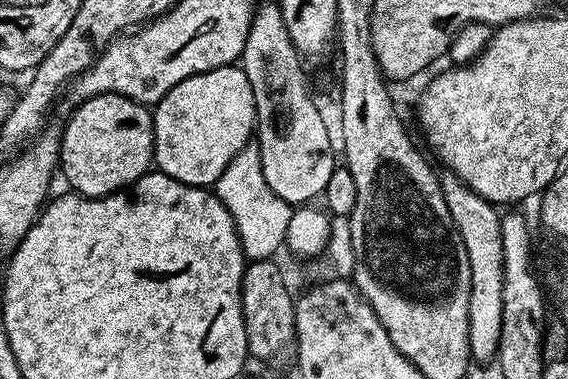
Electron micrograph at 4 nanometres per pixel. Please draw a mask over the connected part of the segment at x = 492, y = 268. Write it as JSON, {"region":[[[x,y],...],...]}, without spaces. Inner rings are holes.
{"region":[[[444,172],[439,175],[442,196],[446,200],[446,208],[450,208],[450,216],[454,220],[454,228],[462,240],[462,248],[466,248],[466,260],[470,260],[470,332],[468,347],[475,361],[488,362],[497,357],[502,336],[502,276],[504,275],[504,252],[502,250],[501,211],[493,203],[487,202],[478,192],[471,190],[457,174]]]}

